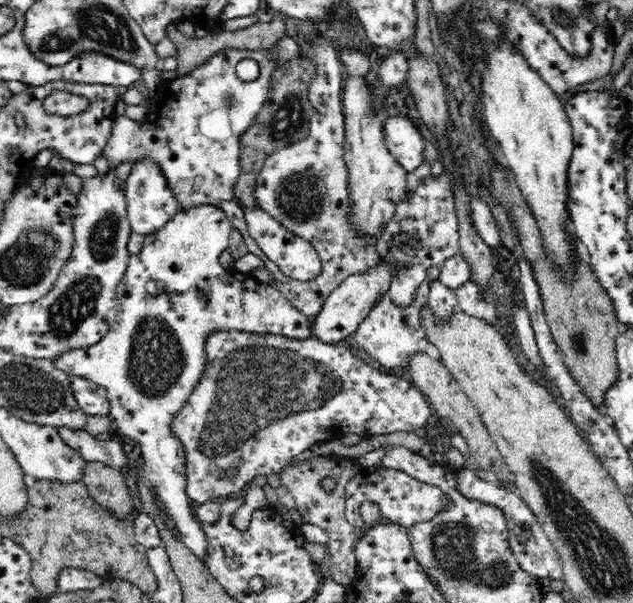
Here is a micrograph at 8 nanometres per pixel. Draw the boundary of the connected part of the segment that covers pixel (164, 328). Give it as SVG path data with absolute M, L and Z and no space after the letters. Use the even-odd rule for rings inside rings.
M204 205L189 211L180 211L161 230L145 235L141 252L130 255L124 278L117 286L117 316L109 332L92 347L65 352L53 362L55 368L68 375L93 381L106 390L114 429L124 434L128 445L140 444L143 462L141 478L151 484L155 488L156 496L163 500L168 516L176 523L176 532L179 532L181 542L202 560L207 540L198 526L193 502L186 493L184 444L171 426L208 366L205 349L207 338L217 331L273 334L299 340L312 336L312 318L299 312L275 287L270 284L263 285L261 280L254 278L242 283L239 278L235 278L235 269L221 267L219 256L227 248L231 229L231 222L221 208ZM151 280L161 289L157 295L151 295L147 290L147 284Z

